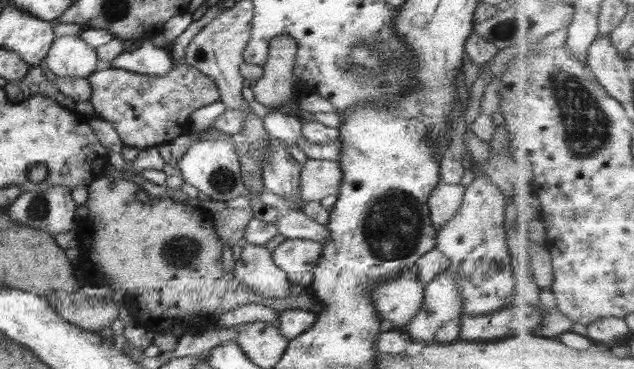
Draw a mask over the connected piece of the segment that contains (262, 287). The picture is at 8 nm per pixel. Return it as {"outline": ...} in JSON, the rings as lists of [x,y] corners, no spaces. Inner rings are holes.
{"outline":[[[243,238],[238,244],[241,245],[241,253],[231,274],[263,297],[288,297],[290,282],[286,279],[286,274],[274,266],[271,253],[265,245],[250,244]]]}

